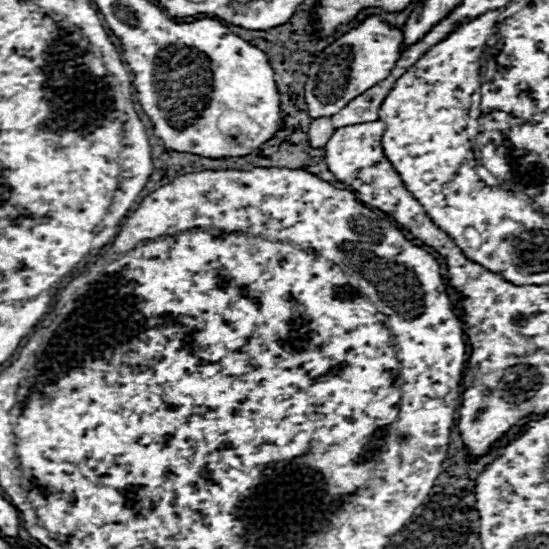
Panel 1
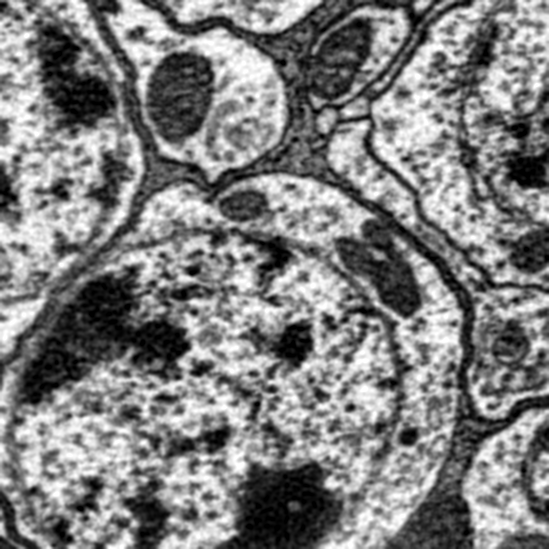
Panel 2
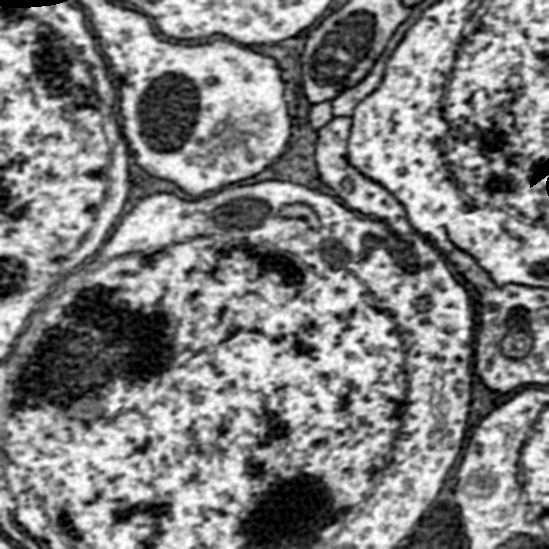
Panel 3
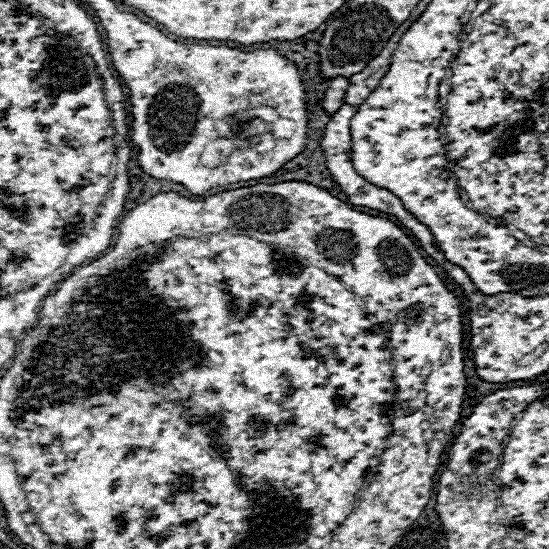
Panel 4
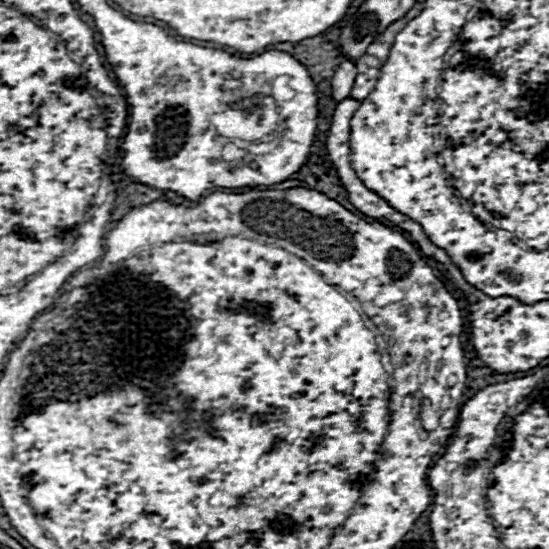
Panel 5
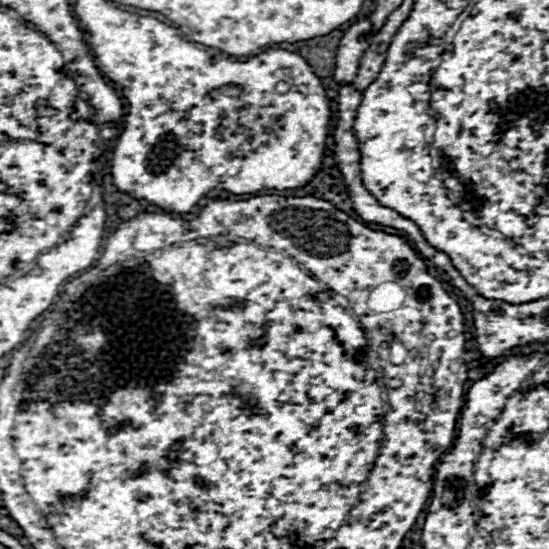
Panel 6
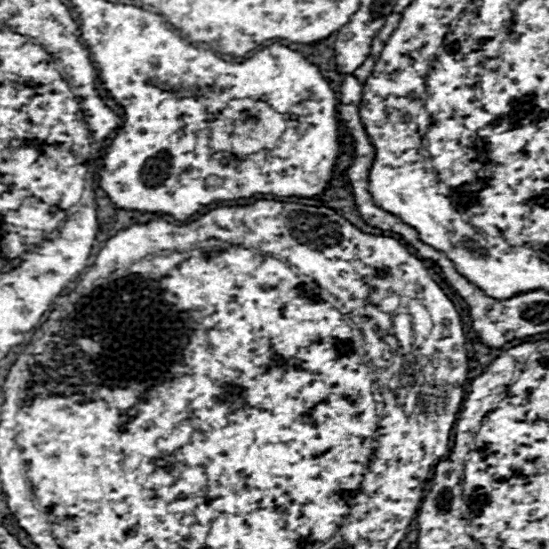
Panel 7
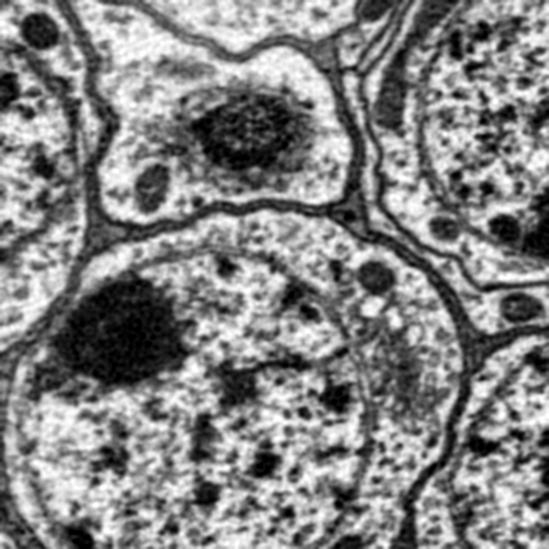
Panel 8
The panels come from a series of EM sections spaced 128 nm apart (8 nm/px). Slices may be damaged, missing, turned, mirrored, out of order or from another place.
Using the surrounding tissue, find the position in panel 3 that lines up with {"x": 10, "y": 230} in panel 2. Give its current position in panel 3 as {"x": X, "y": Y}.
{"x": 1, "y": 236}

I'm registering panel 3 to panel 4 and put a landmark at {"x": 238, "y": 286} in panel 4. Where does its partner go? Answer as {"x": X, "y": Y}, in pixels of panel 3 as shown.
{"x": 229, "y": 292}

